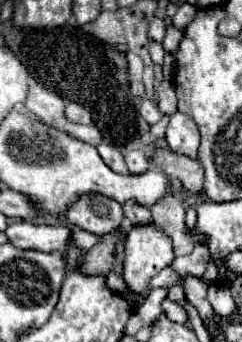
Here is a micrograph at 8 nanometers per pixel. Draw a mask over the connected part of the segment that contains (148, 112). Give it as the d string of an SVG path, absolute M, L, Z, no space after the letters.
M143 99L143 101L141 101L139 113L141 113L141 117L143 117L149 125L155 125L155 123L163 117L161 111L159 111L159 107L157 107L157 103L151 101L151 99Z

